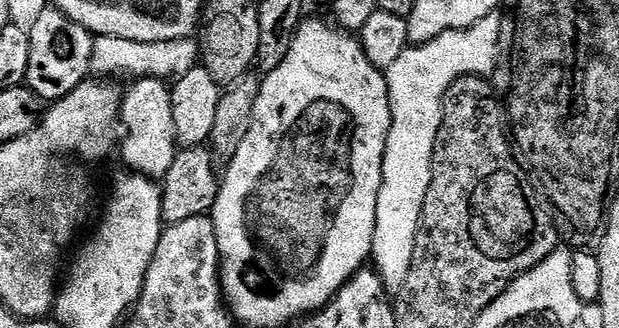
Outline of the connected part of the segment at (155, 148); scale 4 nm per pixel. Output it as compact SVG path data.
M137 78L132 83L129 89L124 89L121 98L123 139L119 144L119 156L121 152L130 173L161 182L179 151L175 117L171 115L171 88L159 79Z

